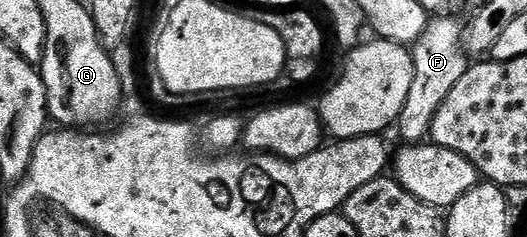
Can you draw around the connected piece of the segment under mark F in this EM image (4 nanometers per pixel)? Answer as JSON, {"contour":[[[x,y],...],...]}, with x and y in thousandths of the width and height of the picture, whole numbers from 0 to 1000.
{"contour":[[[867,72],[816,76],[806,135],[782,186],[784,338],[780,392],[772,392],[772,426],[757,477],[750,553],[769,582],[767,599],[789,612],[816,582],[814,549],[825,511],[825,477],[833,477],[833,443],[848,426],[848,392],[863,376],[871,325],[892,283],[892,253],[879,194],[879,97]]]}

